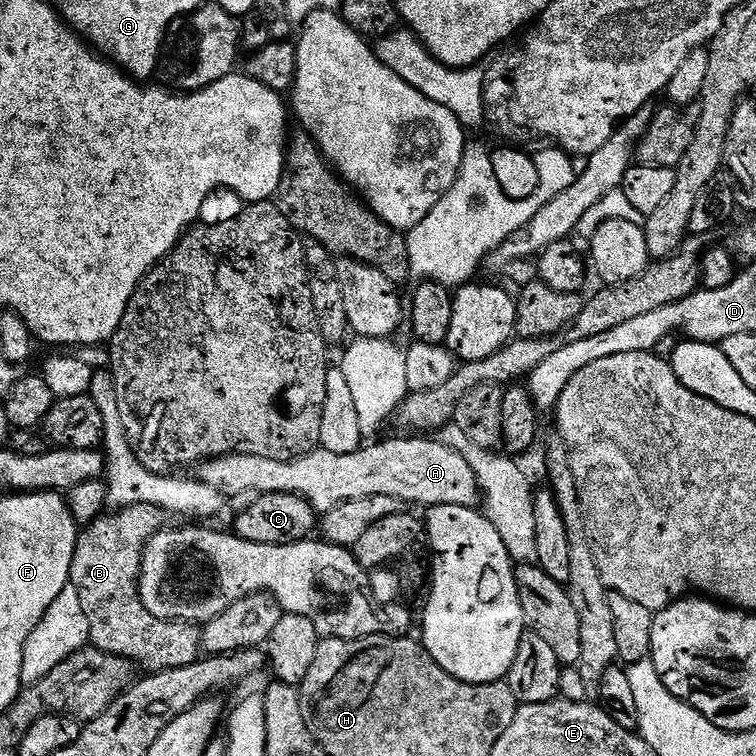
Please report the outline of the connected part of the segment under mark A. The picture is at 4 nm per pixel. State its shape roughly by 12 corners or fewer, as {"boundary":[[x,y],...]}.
{"boundary":[[439,439],[384,440],[290,460],[214,456],[223,494],[295,492],[317,513],[350,498],[476,508],[462,454]]}

